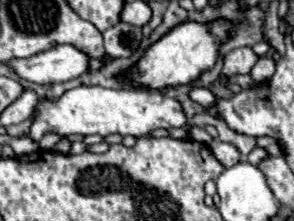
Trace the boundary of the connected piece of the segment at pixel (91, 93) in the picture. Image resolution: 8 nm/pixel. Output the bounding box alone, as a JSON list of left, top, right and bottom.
[30,87,204,141]

